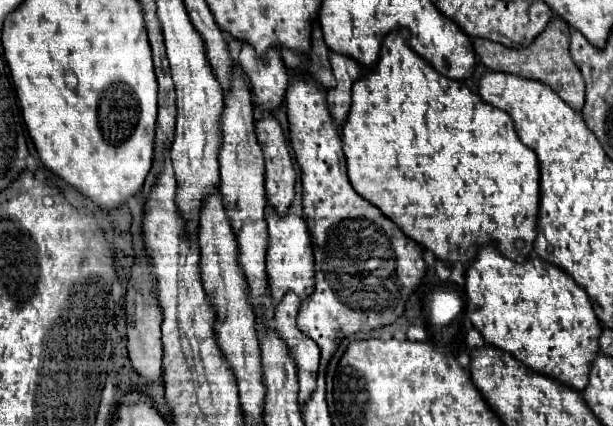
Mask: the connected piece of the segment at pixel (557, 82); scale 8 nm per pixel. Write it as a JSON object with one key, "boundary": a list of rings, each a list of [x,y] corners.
{"boundary":[[[554,16],[550,20],[546,30],[528,48],[514,50],[514,48],[506,48],[502,44],[496,44],[496,42],[490,42],[484,38],[474,40],[474,52],[486,68],[490,68],[494,72],[506,72],[506,74],[514,74],[520,78],[538,80],[538,82],[550,86],[572,110],[580,112],[584,106],[584,78],[582,78],[578,66],[574,64],[574,60],[570,58],[568,46],[570,46],[570,26],[558,16]]]}

